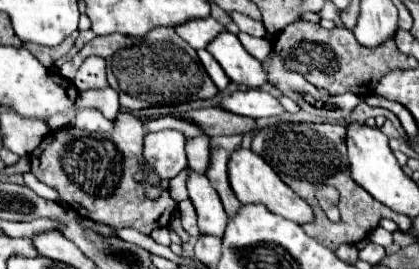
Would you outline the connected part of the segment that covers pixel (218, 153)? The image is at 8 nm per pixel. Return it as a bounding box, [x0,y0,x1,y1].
[205,149,241,215]

